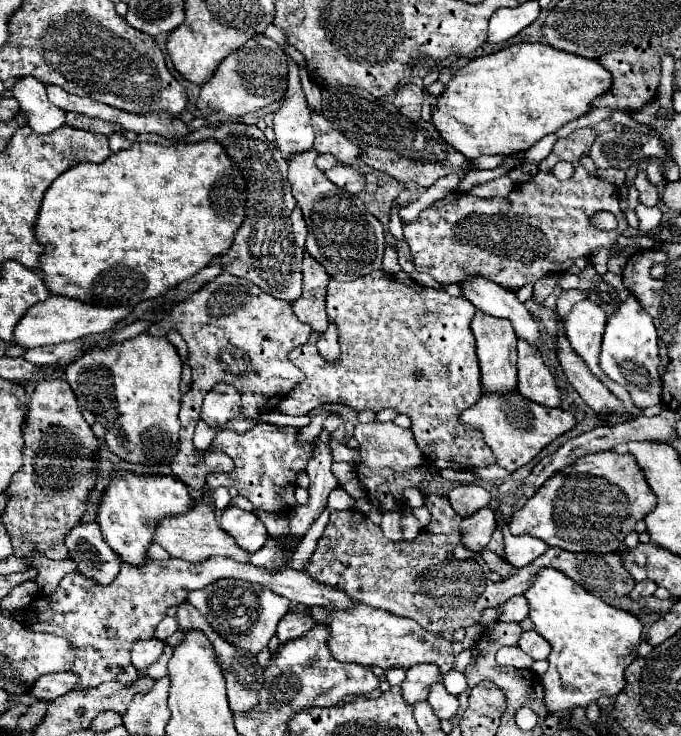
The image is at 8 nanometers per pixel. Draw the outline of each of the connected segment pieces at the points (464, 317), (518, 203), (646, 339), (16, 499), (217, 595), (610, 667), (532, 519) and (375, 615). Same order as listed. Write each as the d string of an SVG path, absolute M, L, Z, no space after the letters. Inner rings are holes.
M375 270L352 281L331 280L327 286L327 314L329 320L339 326L341 354L337 362L325 362L309 342L293 348L289 352L289 360L305 374L305 380L283 398L279 412L303 416L327 402L343 402L359 412L365 408L375 412L393 408L411 418L415 442L433 466L463 470L495 464L495 456L481 440L481 432L459 422L459 414L473 406L481 396L481 372L473 346L473 332L469 330L469 322L475 312L477 308L467 298L455 298L447 292L419 286L405 272L387 274L383 270Z
M581 128L575 130L571 136L559 138L553 146L553 152L545 160L541 160L537 176L531 182L515 184L509 198L473 198L465 192L453 192L421 210L415 222L403 226L405 240L415 258L415 270L433 276L441 284L457 284L463 282L469 274L481 274L487 280L493 280L515 292L527 282L539 280L543 274L565 272L579 256L589 258L601 248L613 248L617 244L617 236L629 228L625 214L619 210L619 190L615 184L609 184L599 176L591 176L589 172L585 172L585 168L577 164L579 158L589 152L591 144L595 142L595 136L597 134L593 128ZM559 160L575 164L573 176L565 182L553 176L553 166ZM597 210L609 210L611 214L615 214L615 218L619 220L617 230L605 232L591 228L589 216Z
M635 296L627 298L627 302L621 304L621 308L607 320L605 334L603 334L603 346L599 364L603 372L619 382L633 398L635 406L645 410L651 406L661 406L661 374L659 374L659 344L657 344L657 330L653 326L653 320L645 310L641 310L641 304Z
M45 378L37 382L23 438L25 464L5 490L9 502L3 512L3 524L13 540L17 556L31 556L33 548L39 548L47 558L65 560L69 554L63 538L77 526L85 512L87 492L95 486L95 464L91 458L97 452L97 438L85 422L77 398L65 378Z
M219 580L213 586L191 592L187 600L207 618L211 628L221 634L221 638L227 638L229 644L237 646L249 656L257 656L263 648L267 648L279 620L291 608L291 602L287 598L273 594L267 588L263 588L263 592L259 594L259 586L231 584L231 580Z
M541 568L523 596L529 602L529 620L535 624L535 632L551 644L551 654L547 658L549 670L541 676L545 690L545 708L549 716L563 710L587 708L597 698L612 697L625 688L623 670L635 660L643 632L641 622L633 614L605 604L601 598L585 592L585 588L581 588L577 582L573 582L569 576L563 576L555 568Z
M595 452L575 460L553 474L527 502L517 510L509 528L517 534L531 534L569 552L615 552L625 534L635 530L635 524L653 510L655 494L651 492L641 468L631 454Z
M353 604L349 610L329 610L323 606L311 606L309 616L315 618L315 624L329 626L329 650L339 662L357 662L365 666L389 668L411 668L421 662L433 662L447 674L453 668L451 642L441 636L423 630L415 620L395 616L385 610L371 608L367 604Z

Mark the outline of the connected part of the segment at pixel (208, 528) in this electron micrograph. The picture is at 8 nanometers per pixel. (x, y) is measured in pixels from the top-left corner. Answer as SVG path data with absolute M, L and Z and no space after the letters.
M207 498L207 504L201 502L185 514L165 516L163 522L157 524L157 528L155 528L153 542L159 544L161 548L165 548L173 558L181 558L187 562L203 562L211 556L229 556L237 562L241 562L241 558L249 560L249 554L245 550L241 550L237 546L237 542L223 528L219 528L215 514L213 514L213 508L209 504L209 498Z

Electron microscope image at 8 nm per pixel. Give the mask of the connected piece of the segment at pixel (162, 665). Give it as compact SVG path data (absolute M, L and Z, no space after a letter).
M165 646L165 650L163 650L163 656L155 662L155 664L151 664L145 672L139 672L139 676L151 676L151 678L165 678L167 676L167 660L169 660L169 656L171 656L171 652L173 652L173 646Z

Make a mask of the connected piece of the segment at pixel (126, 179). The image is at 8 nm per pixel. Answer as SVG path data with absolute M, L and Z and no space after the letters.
M203 140L203 142L195 142L195 144L171 144L171 146L159 146L159 144L149 144L149 142L137 144L135 142L131 148L111 154L101 164L85 162L85 164L77 164L77 166L69 168L47 188L41 210L37 214L37 222L35 222L35 238L47 250L51 248L51 252L41 254L39 272L43 274L43 282L51 294L69 296L69 298L75 298L85 304L95 304L95 296L97 296L97 306L135 306L143 300L165 296L169 290L173 290L173 286L189 280L201 268L209 266L215 256L223 254L231 246L233 234L241 226L243 216L245 216L245 180L243 180L239 168L223 152L219 142Z

